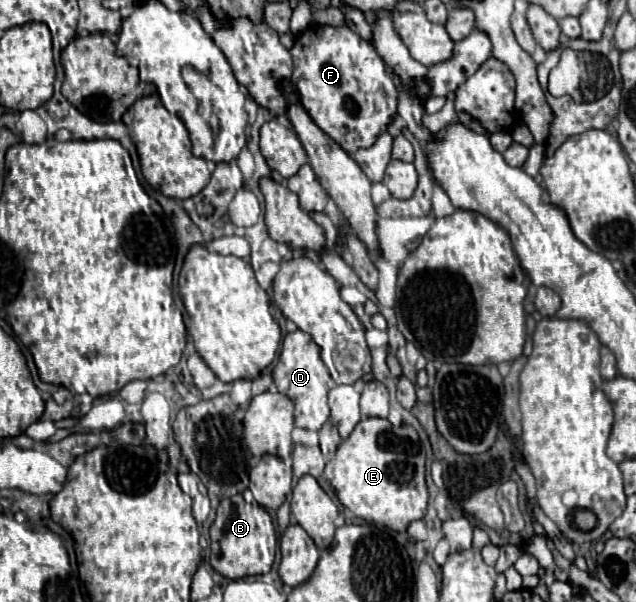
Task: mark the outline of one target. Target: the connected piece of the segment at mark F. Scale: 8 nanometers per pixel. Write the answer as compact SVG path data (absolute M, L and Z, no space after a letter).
M309 26L309 30L301 32L295 38L291 48L293 56L293 76L291 84L299 94L301 106L311 116L311 120L345 152L353 154L359 148L369 148L377 142L377 138L387 132L387 126L397 116L397 88L393 78L385 74L385 64L377 56L375 48L365 42L359 34L349 30L347 26Z

